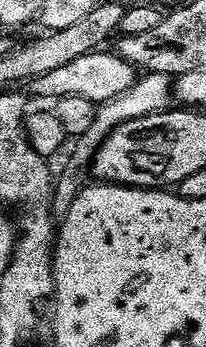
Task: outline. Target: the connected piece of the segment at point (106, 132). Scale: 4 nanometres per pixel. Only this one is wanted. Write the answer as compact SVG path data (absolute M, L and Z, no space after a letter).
M144 74L129 90L112 102L102 104L96 108L92 128L82 135L76 136L74 147L69 159L66 161L61 177L56 178L51 202L51 217L56 224L61 225L68 217L69 211L73 207L80 192L87 185L87 180L82 176L90 170L94 162L95 155L100 149L100 145L116 130L121 124L127 124L131 120L144 119L145 116L156 115L164 110L168 110L174 100L174 86L172 80L165 74Z

